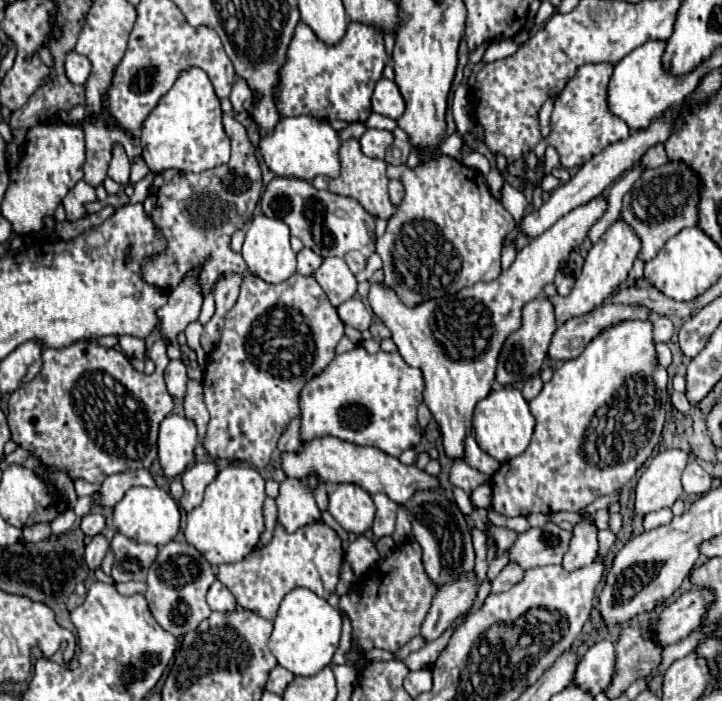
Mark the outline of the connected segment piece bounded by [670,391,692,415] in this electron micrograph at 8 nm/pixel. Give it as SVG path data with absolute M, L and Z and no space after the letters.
M672 393L670 395L670 399L672 399L672 405L682 413L682 415L688 415L690 413L690 409L692 409L692 405L690 405L690 401L686 399L686 395L682 395L682 393Z

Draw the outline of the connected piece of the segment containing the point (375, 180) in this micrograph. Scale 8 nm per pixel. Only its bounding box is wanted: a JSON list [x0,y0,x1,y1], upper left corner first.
[312,139,396,219]

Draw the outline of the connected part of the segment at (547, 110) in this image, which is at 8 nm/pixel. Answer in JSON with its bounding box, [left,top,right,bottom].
[539,97,555,138]

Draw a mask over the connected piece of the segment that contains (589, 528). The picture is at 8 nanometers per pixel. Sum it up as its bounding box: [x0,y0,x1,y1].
[562,521,598,571]

